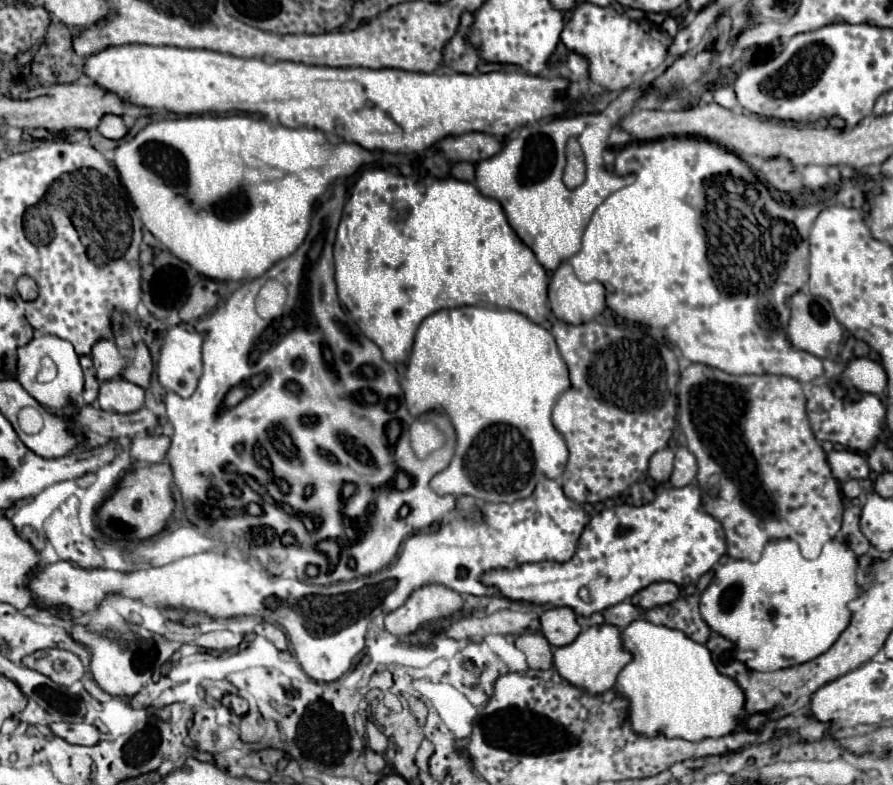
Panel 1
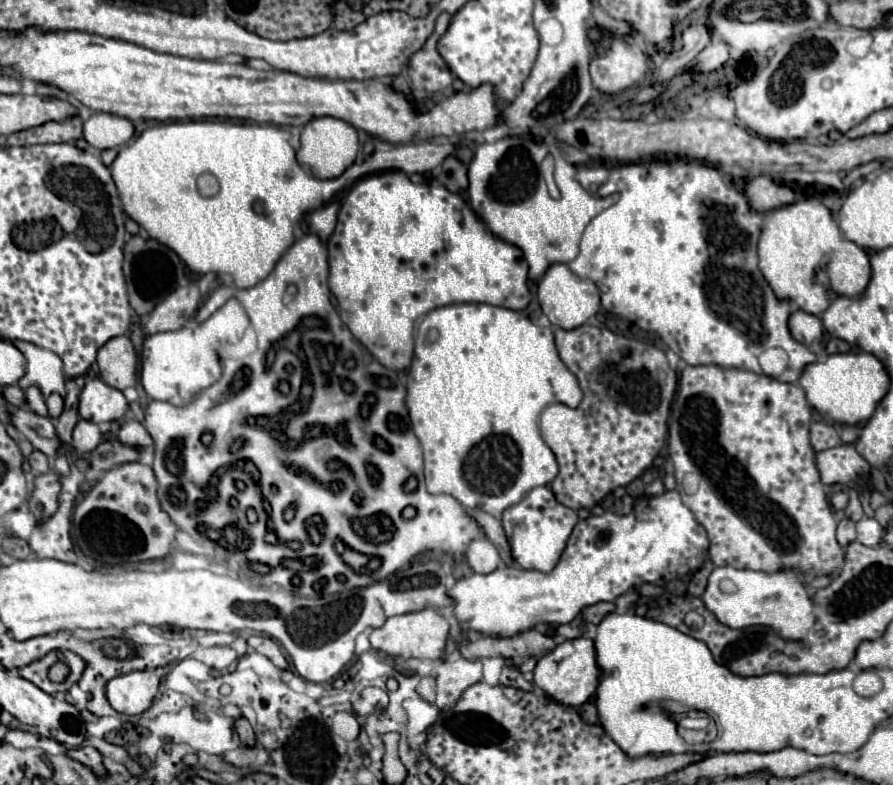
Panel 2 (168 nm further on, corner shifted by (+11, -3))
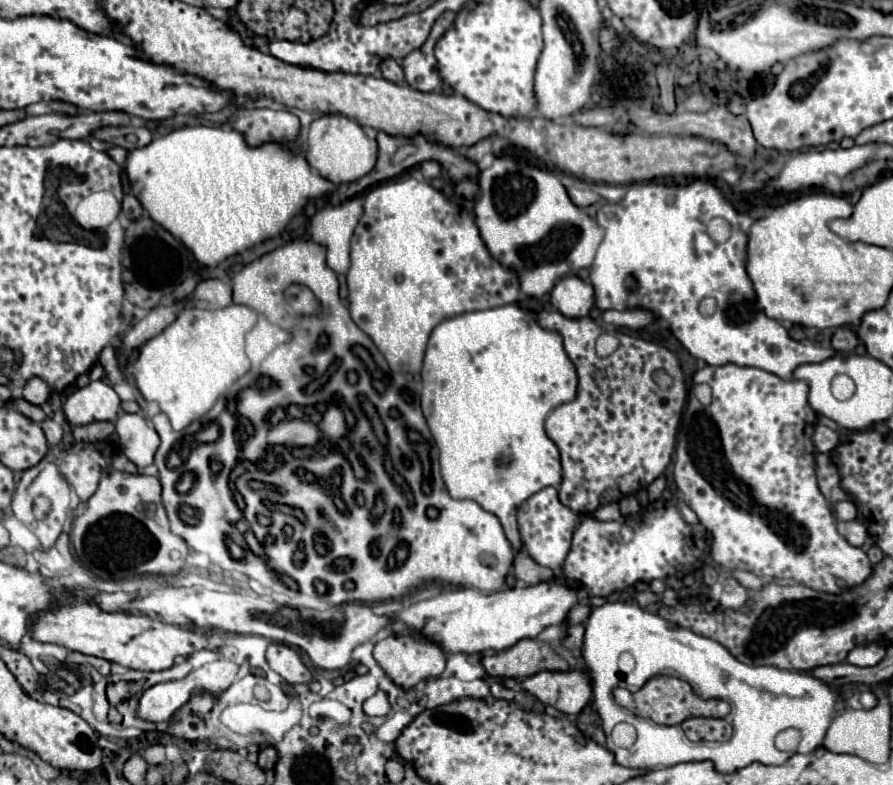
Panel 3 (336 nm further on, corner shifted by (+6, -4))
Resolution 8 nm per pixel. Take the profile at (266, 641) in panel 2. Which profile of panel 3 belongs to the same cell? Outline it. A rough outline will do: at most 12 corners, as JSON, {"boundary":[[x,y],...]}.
{"boundary":[[269,644],[267,664],[289,684],[307,684],[311,672],[285,644]]}

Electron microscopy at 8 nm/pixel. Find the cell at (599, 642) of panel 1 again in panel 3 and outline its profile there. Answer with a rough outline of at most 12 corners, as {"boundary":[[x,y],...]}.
{"boundary":[[581,668],[541,670],[523,688],[565,714],[579,714],[593,696]]}

